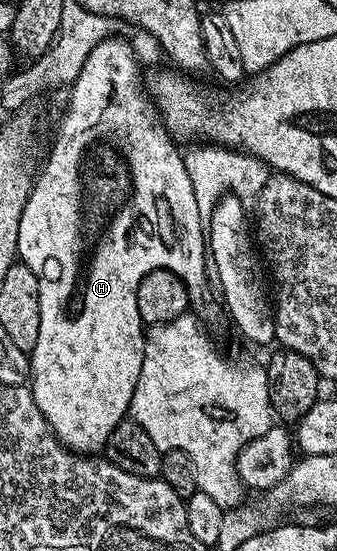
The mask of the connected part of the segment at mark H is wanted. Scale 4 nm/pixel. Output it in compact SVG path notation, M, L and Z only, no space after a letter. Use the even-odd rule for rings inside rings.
M115 37L98 41L67 94L69 104L61 115L57 136L49 147L49 156L44 156L36 172L27 203L23 206L19 220L17 254L20 262L25 263L39 281L39 341L35 341L35 349L29 355L29 374L35 405L39 405L39 413L43 413L49 427L57 435L57 440L70 451L97 453L104 448L107 437L111 437L111 429L115 429L115 425L119 425L119 421L129 415L131 397L139 381L139 369L143 369L146 328L139 317L137 304L139 281L143 281L143 277L155 269L178 273L203 270L207 267L207 231L203 226L199 205L195 205L195 189L191 189L191 177L187 177L184 154L180 150L177 152L178 144L161 122L161 113L147 90L146 80L141 80L141 67L133 56L131 44Z

